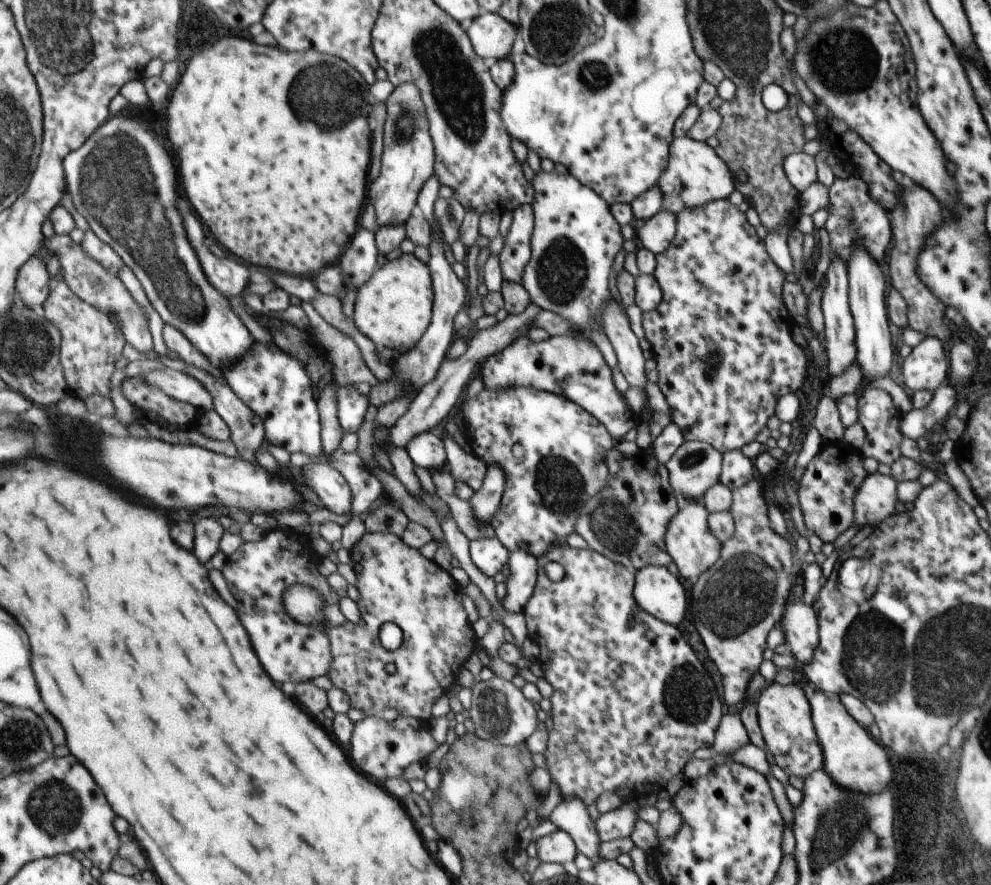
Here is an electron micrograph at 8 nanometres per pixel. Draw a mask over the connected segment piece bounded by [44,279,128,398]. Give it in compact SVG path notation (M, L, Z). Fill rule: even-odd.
M63 279L50 292L44 304L47 317L62 331L62 363L70 391L81 398L91 394L104 397L111 394L111 378L115 374L115 364L123 356L126 341L123 331L115 328L106 312L85 302Z

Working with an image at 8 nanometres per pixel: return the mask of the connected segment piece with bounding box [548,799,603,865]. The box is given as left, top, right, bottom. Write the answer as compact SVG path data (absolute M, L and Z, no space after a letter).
M561 800L550 813L548 820L559 830L564 830L573 839L578 851L584 854L593 865L603 861L599 855L600 838L594 822L587 815L585 806L580 800Z

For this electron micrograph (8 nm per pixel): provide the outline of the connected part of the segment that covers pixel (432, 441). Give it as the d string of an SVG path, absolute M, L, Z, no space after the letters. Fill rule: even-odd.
M429 431L412 436L404 446L413 465L420 466L430 472L446 469L443 441Z

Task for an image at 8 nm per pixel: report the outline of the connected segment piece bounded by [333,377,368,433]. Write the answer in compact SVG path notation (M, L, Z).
M333 377L333 382L340 388L338 391L338 414L340 423L347 433L355 433L363 422L367 410L368 398L359 394L353 385L343 387Z

